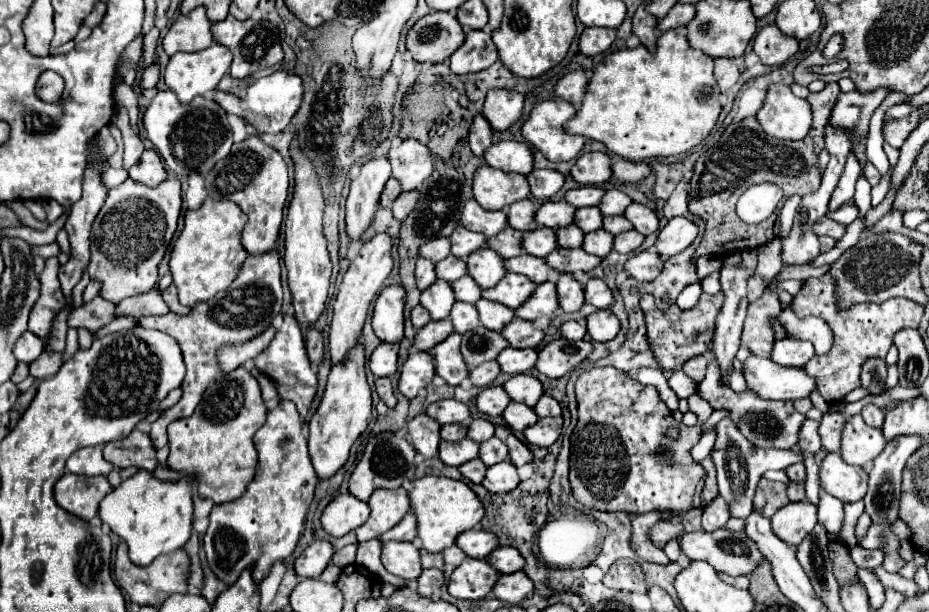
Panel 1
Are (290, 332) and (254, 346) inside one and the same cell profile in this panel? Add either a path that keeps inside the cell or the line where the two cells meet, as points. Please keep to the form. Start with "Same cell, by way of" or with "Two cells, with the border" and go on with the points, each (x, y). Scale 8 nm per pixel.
Two cells, with the border (251, 363), (260, 352), (263, 352), (268, 347), (268, 344), (270, 344), (270, 342), (274, 339), (275, 332)

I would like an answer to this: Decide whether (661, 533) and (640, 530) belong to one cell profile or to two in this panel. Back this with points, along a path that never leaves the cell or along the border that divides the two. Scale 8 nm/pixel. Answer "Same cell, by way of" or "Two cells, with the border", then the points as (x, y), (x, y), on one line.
Two cells, with the border (661, 549), (650, 538), (652, 528), (663, 521), (673, 522), (676, 520)

